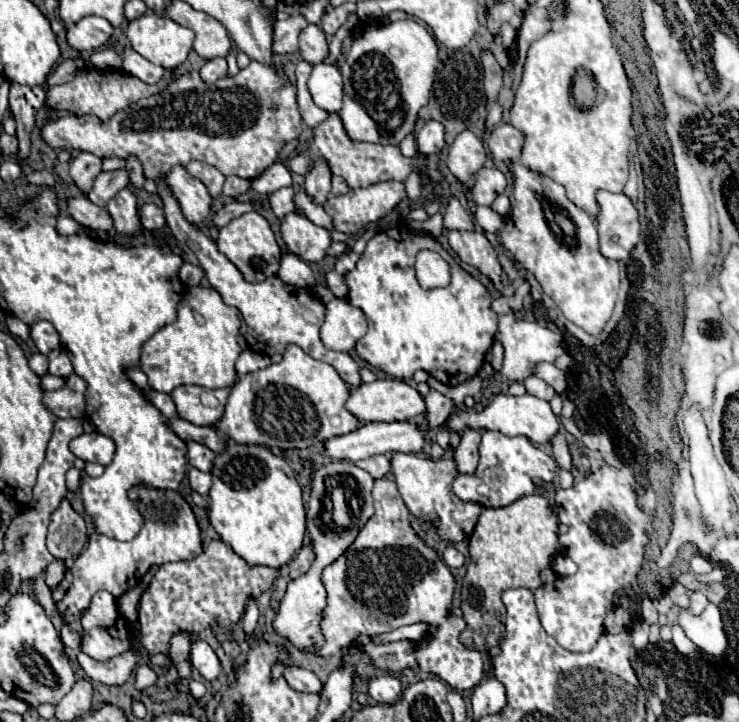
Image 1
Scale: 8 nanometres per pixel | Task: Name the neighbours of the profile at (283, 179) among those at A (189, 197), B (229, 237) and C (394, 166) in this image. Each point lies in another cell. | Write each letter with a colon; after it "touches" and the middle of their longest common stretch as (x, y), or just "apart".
A: apart
B: apart
C: touches (287, 166)

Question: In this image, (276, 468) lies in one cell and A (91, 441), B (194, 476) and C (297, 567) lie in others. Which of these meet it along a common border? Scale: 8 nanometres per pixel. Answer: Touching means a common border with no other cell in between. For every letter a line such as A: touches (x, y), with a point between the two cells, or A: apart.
A: apart
B: touches (211, 484)
C: touches (297, 552)

